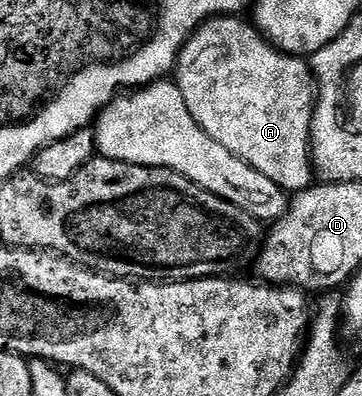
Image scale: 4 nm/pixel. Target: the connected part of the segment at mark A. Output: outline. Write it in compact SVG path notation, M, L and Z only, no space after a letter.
M241 16L208 18L183 44L177 57L175 81L183 92L187 112L211 136L239 160L251 164L263 176L275 180L286 192L308 190L315 182L313 152L309 144L313 107L317 104L317 84L312 65L304 57L278 50L252 21Z

